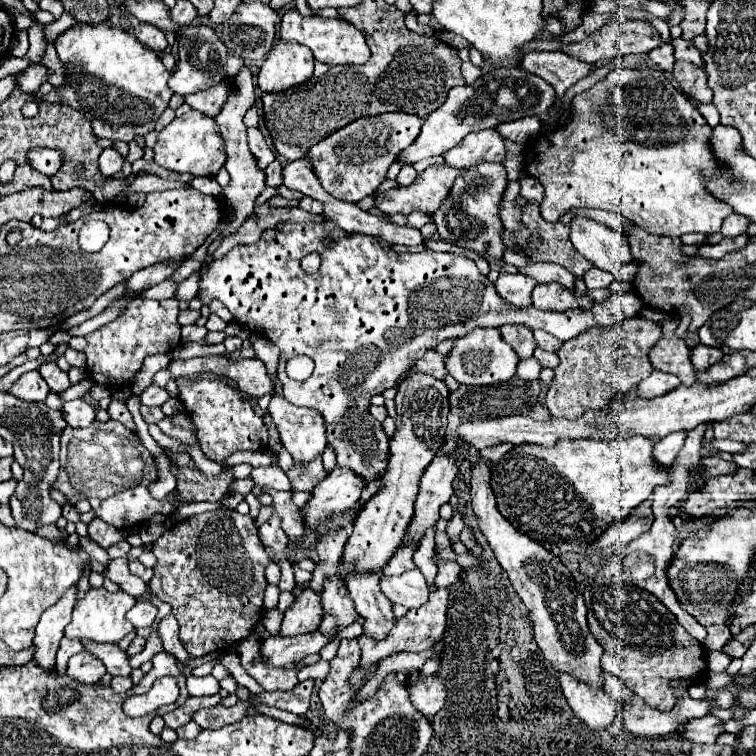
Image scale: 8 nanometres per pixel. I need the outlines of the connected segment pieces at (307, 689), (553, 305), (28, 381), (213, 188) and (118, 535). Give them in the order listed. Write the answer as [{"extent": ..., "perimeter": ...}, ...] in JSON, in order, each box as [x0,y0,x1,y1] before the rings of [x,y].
[{"extent":[258,679,314,715],"perimeter":[[[306,679],[302,683],[298,683],[292,691],[272,691],[272,693],[262,693],[258,695],[258,699],[266,705],[278,707],[278,709],[286,709],[294,715],[304,715],[310,707],[310,697],[312,697],[312,689],[314,689],[314,679]]]},{"extent":[532,283,592,311],"perimeter":[[[544,283],[536,285],[532,293],[532,305],[538,309],[548,311],[568,311],[574,307],[592,307],[592,301],[588,301],[588,295],[574,297],[572,289],[562,287],[560,283]]]},{"extent":[8,371,50,401],"perimeter":[[[30,371],[30,373],[24,373],[10,389],[8,389],[10,395],[22,399],[22,401],[46,401],[50,389],[48,385],[44,383],[44,379],[40,377],[38,371]]]},{"extent":[192,177,222,197],"perimeter":[[[194,177],[192,179],[192,187],[202,191],[202,193],[206,193],[206,195],[212,195],[212,197],[220,197],[222,195],[222,187],[212,177]]]},{"extent":[88,519,126,549],"perimeter":[[[94,519],[90,525],[88,525],[88,535],[102,547],[102,549],[108,549],[110,545],[118,543],[118,541],[124,541],[126,539],[126,531],[120,531],[108,523],[104,523],[102,519]]]}]

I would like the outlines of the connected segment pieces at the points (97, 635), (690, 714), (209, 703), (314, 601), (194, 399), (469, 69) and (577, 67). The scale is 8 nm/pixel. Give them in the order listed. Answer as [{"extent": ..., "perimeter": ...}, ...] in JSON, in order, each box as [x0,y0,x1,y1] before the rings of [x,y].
[{"extent":[64,587,136,643],"perimeter":[[[104,587],[100,589],[90,589],[76,605],[74,605],[74,613],[72,613],[72,621],[68,623],[68,627],[64,629],[64,635],[70,639],[94,639],[98,643],[118,643],[126,633],[132,631],[132,625],[126,621],[126,611],[132,609],[136,603],[134,597],[126,595],[124,591],[116,591],[116,593],[108,593]]]},{"extent":[622,697,710,737],"perimeter":[[[634,697],[632,703],[628,703],[622,711],[626,729],[640,737],[662,737],[674,733],[682,723],[704,717],[710,711],[710,701],[696,701],[696,699],[684,699],[676,703],[670,711],[658,711],[648,707],[640,697]]]},{"extent":[164,695,220,729],"perimeter":[[[212,695],[212,697],[190,697],[184,705],[180,705],[176,711],[164,715],[164,721],[170,729],[178,729],[182,725],[186,725],[192,715],[198,711],[198,709],[204,709],[204,707],[214,707],[220,703],[220,695]]]},{"extent":[280,589,322,635],"perimeter":[[[304,589],[284,613],[280,635],[302,635],[316,631],[322,619],[322,597],[314,589]]]},{"extent":[174,377,268,463],"perimeter":[[[176,377],[174,381],[180,391],[178,399],[184,403],[186,413],[192,417],[192,421],[196,425],[196,437],[208,459],[222,463],[226,457],[230,457],[236,451],[266,451],[268,449],[268,429],[266,429],[262,417],[258,417],[254,413],[252,405],[248,401],[244,401],[228,383],[224,383],[220,379],[192,379],[190,381],[186,377]]]},{"extent":[462,61,482,83],"perimeter":[[[466,61],[466,63],[462,63],[462,75],[464,75],[466,83],[472,83],[482,75],[482,71],[480,71],[480,67],[476,67],[470,61]]]},{"extent":[520,51,596,99],"perimeter":[[[530,51],[520,59],[520,67],[548,81],[556,89],[558,99],[566,93],[568,87],[596,69],[594,65],[572,59],[560,51]]]}]

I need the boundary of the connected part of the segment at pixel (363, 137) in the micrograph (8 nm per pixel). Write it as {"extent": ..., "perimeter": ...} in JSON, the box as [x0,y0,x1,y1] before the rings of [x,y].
{"extent":[304,113,422,203],"perimeter":[[[384,113],[376,117],[356,119],[348,127],[328,135],[320,143],[312,145],[304,157],[310,159],[312,171],[320,179],[324,191],[336,199],[356,203],[368,195],[374,195],[380,183],[386,179],[388,167],[396,161],[398,153],[414,143],[422,127],[422,119],[408,113]]]}

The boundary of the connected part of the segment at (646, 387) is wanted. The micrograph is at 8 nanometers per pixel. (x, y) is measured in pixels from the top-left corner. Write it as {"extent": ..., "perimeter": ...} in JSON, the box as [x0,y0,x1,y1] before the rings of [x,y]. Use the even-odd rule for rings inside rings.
{"extent":[638,371,680,399],"perimeter":[[[652,371],[652,375],[644,381],[638,383],[638,397],[644,397],[644,399],[652,399],[652,397],[658,397],[658,395],[666,395],[668,391],[676,389],[680,385],[680,379],[676,379],[674,375],[668,375],[668,373],[662,373],[662,371]]]}

